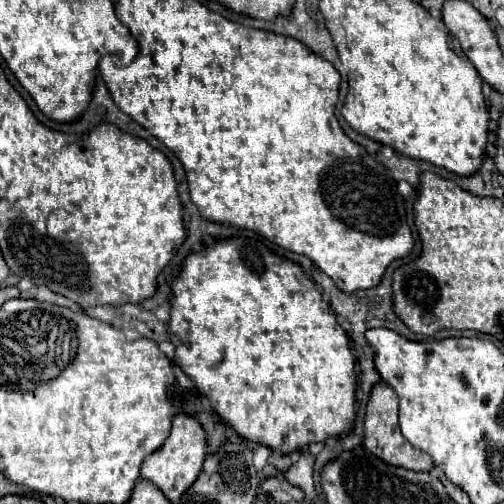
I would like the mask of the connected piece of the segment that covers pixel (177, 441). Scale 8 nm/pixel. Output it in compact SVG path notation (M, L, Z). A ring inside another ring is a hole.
M174 415L172 419L172 429L168 439L164 441L164 445L150 453L142 467L140 467L140 477L152 481L156 487L162 489L162 493L176 503L180 499L180 495L192 485L192 481L196 481L200 469L202 469L202 461L206 457L206 435L200 427L200 423L194 417L188 415Z

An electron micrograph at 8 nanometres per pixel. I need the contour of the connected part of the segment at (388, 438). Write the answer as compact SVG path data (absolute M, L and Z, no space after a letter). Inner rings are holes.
M384 381L374 383L374 387L370 391L370 399L366 405L366 417L364 417L364 447L372 455L380 457L382 461L386 461L394 467L406 467L406 469L414 469L414 471L430 471L434 467L432 459L426 453L412 447L404 439L404 435L400 431L400 423L398 423L398 397L396 397L394 389L388 387Z

